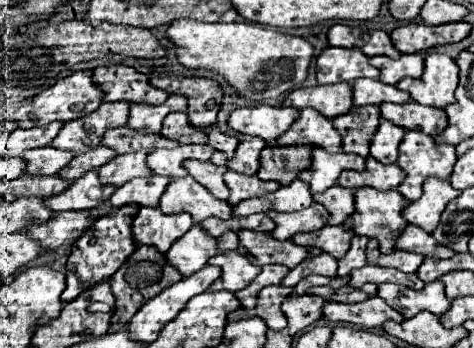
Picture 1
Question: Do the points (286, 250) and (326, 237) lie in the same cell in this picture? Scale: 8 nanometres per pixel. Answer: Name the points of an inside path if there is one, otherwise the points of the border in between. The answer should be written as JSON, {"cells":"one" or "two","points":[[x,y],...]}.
{"cells":"two","points":[[292,240],[294,241],[294,243],[297,243],[298,245],[303,245],[306,247],[317,247],[318,249],[321,249],[323,252]]}

